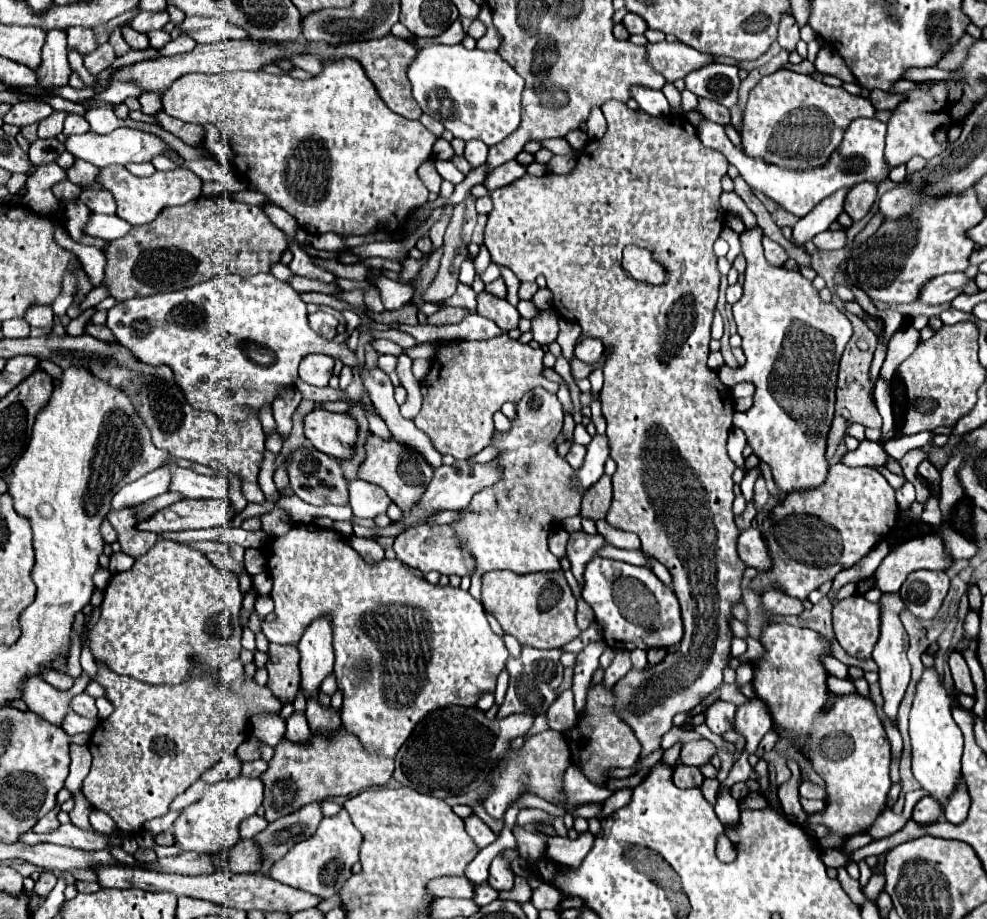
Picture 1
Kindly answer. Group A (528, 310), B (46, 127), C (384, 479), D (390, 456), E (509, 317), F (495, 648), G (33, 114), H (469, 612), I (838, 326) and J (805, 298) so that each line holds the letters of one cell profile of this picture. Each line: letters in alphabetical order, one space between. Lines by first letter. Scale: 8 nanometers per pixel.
A
B
C D
E
F H
G
I J

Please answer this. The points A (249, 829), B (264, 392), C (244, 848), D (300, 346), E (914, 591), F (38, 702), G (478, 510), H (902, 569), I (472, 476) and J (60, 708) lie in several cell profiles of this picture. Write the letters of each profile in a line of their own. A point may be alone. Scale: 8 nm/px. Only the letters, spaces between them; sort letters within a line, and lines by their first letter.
A
B D
C
E
F J
G
H
I

